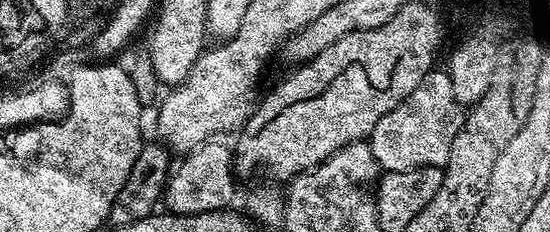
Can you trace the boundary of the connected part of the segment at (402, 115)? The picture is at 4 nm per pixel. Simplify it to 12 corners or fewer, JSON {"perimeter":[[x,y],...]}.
{"perimeter":[[447,70],[370,136],[385,172],[443,168],[465,112]]}

